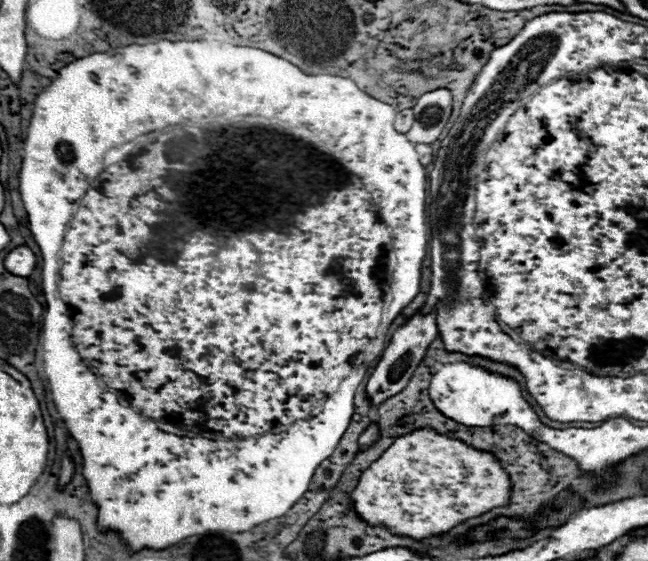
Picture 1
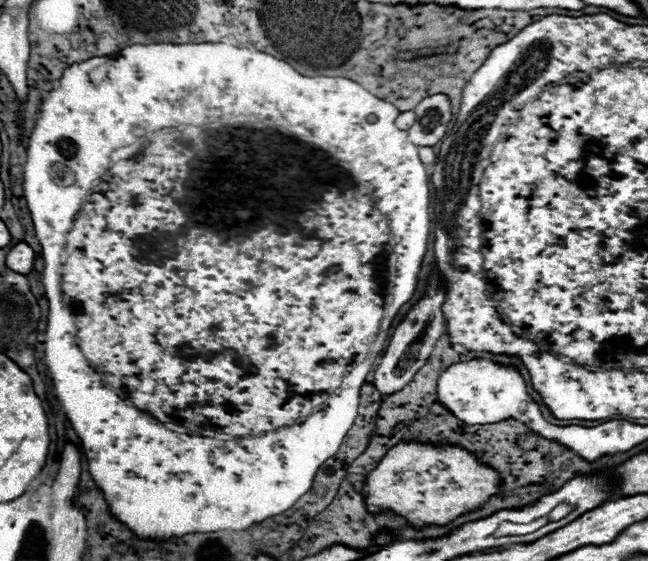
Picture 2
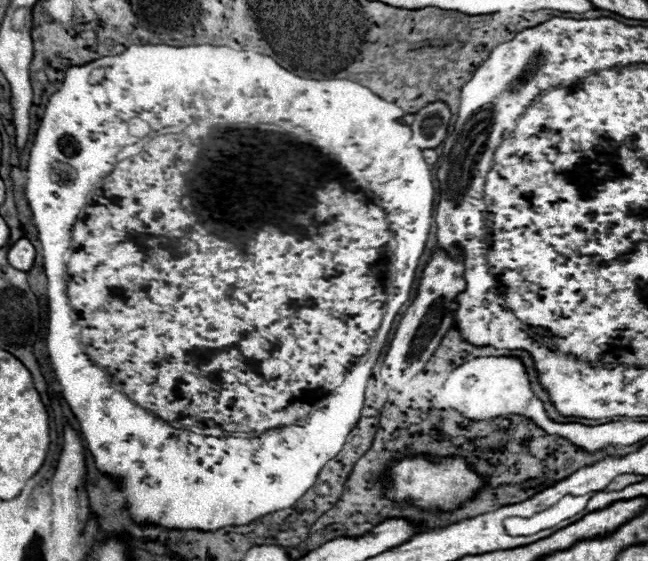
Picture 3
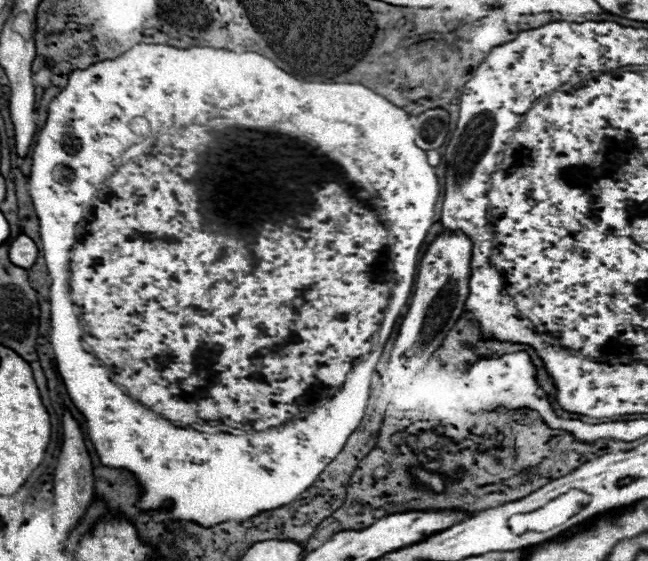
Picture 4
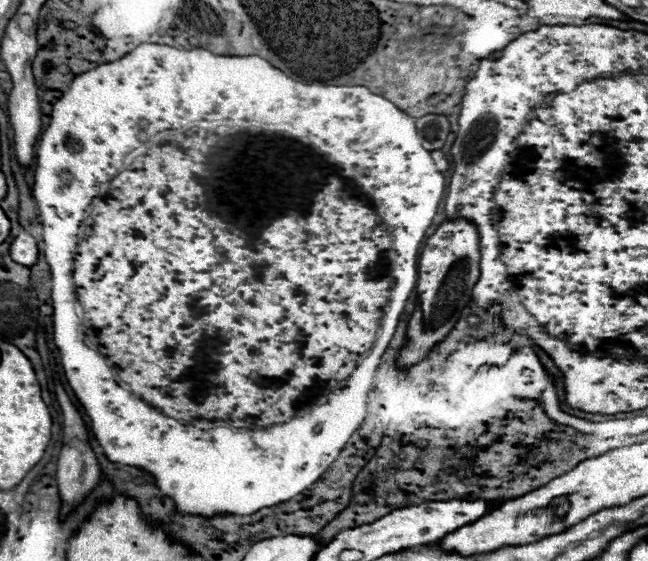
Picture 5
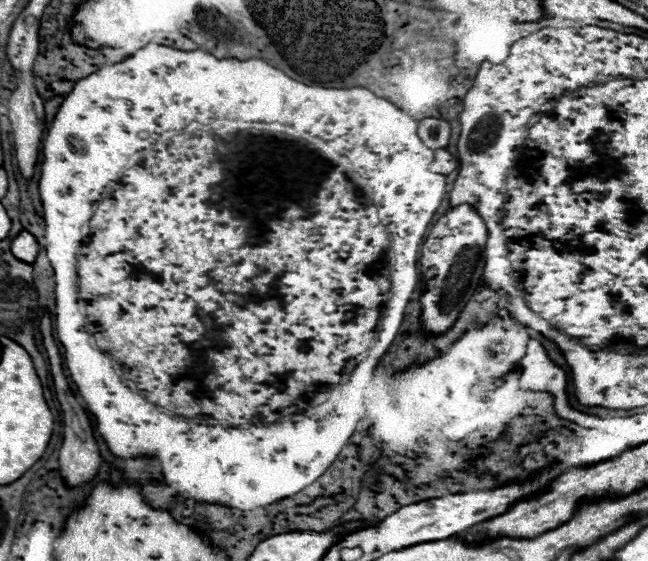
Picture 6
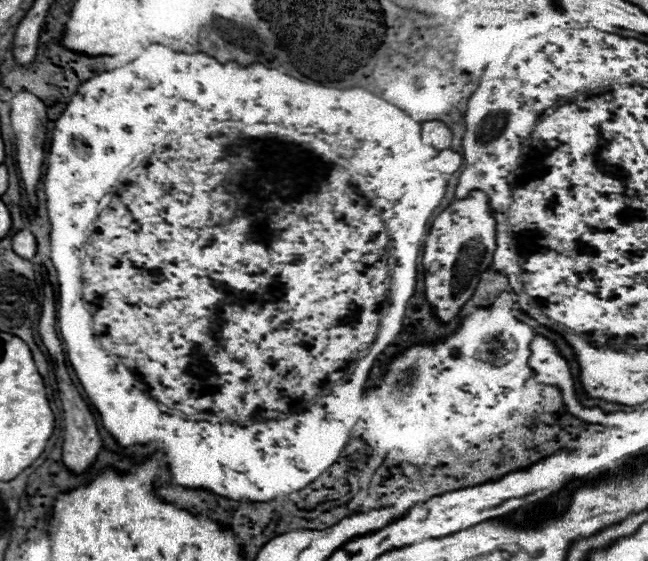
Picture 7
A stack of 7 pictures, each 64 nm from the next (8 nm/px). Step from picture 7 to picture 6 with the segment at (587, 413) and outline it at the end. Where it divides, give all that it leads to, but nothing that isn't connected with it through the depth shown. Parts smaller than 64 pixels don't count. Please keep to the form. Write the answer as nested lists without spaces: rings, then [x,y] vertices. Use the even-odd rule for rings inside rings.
[[[538,340],[528,342],[526,358],[520,362],[522,364],[522,378],[520,378],[520,388],[522,390],[548,390],[554,394],[554,408],[560,418],[566,418],[570,422],[576,422],[582,428],[596,428],[598,426],[598,416],[594,414],[582,414],[574,410],[568,404],[568,376],[562,366],[554,364],[546,352],[546,348]]]

